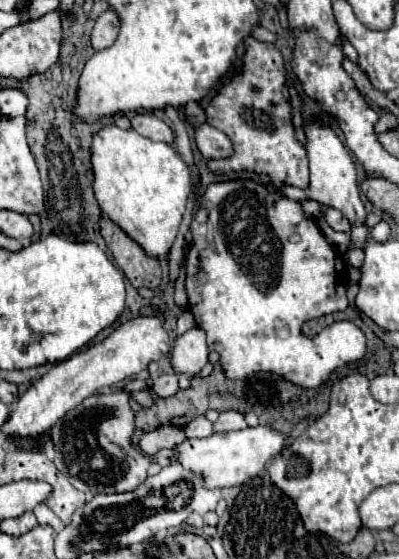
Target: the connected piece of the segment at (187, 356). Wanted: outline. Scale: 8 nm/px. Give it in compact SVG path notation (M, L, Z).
M191 328L175 340L171 350L171 366L175 372L193 378L207 364L207 354L205 332L201 328Z

